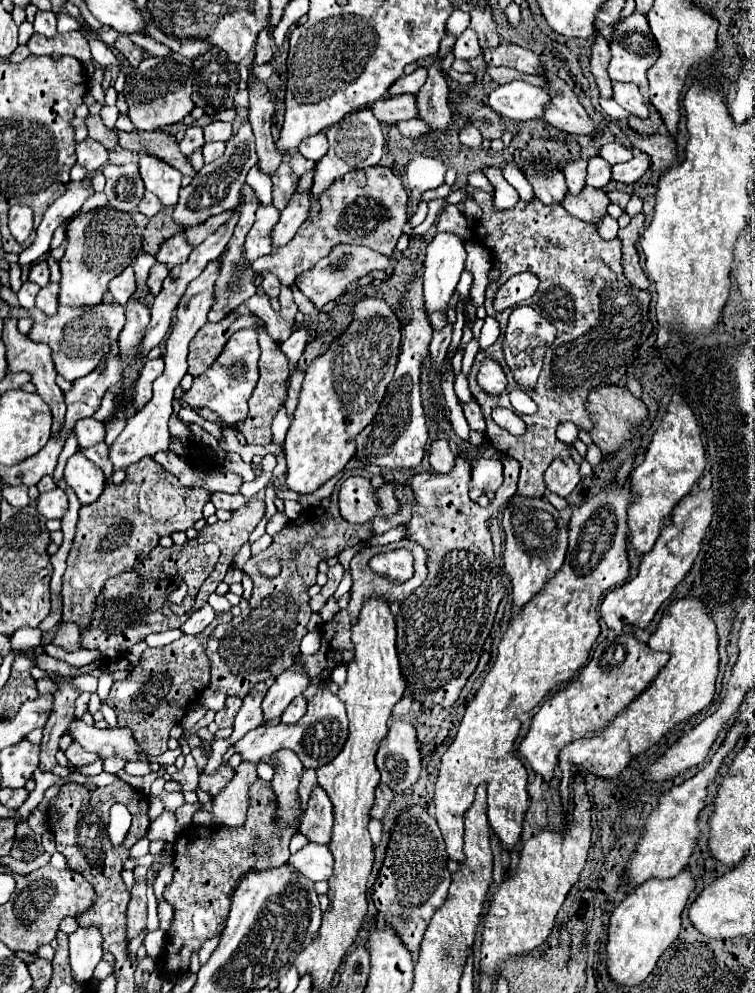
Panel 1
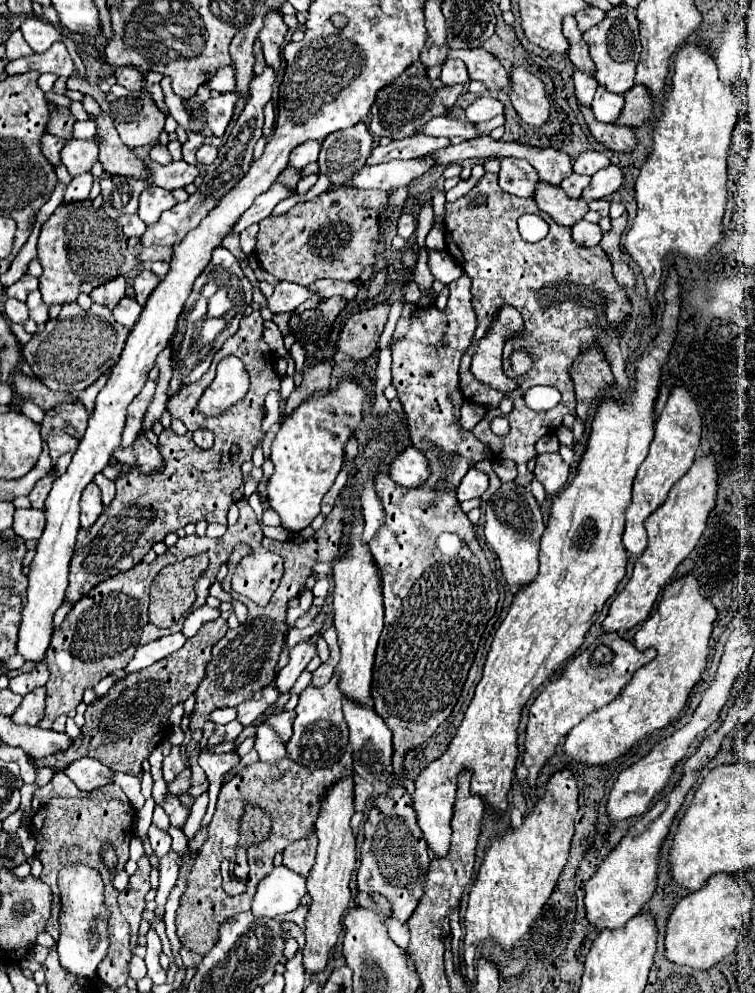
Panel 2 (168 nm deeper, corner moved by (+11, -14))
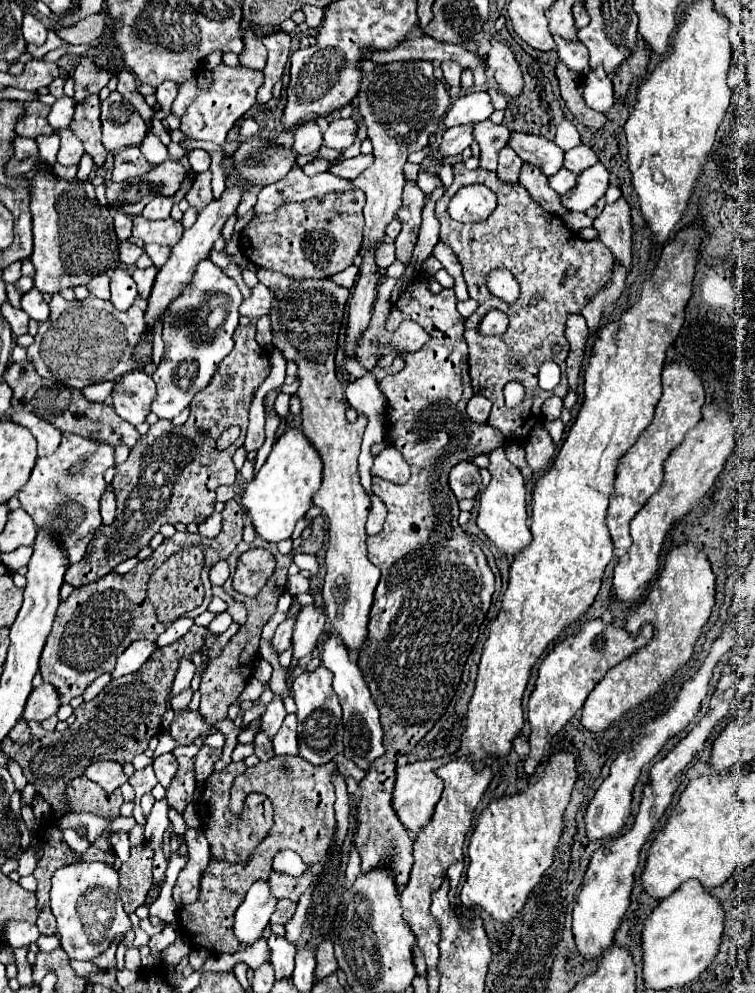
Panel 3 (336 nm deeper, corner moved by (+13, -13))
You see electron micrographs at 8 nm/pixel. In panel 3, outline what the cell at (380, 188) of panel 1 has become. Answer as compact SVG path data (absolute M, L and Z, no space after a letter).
M363 191L331 193L303 203L287 203L271 215L255 215L241 233L245 257L269 271L293 279L325 279L353 265L363 235Z

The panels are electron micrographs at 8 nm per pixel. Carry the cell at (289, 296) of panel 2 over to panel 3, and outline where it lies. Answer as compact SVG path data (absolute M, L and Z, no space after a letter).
M259 283L257 287L253 287L253 295L243 301L239 313L247 315L251 319L253 317L261 317L261 315L267 315L271 311L273 303L275 303L275 293L269 287Z

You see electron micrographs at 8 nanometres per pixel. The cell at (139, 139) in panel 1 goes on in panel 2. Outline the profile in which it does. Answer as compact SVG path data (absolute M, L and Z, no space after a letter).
M101 112L99 116L89 116L97 124L97 138L99 142L99 162L105 172L109 174L119 174L119 176L133 176L133 178L143 178L145 180L145 166L143 162L119 140L117 130L113 128L113 120Z

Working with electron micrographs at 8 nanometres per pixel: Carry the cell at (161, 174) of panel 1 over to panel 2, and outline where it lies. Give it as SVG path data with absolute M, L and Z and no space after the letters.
M149 186L145 192L141 192L141 198L139 198L139 218L145 222L145 224L153 224L157 222L157 218L173 208L177 204L177 200L171 196L169 190L163 190L159 186Z

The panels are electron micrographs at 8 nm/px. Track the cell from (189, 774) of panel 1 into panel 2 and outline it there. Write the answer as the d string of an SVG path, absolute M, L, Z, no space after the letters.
M173 746L171 748L171 754L163 760L163 776L165 776L165 782L171 782L183 768L185 768L185 762L181 758L181 746Z

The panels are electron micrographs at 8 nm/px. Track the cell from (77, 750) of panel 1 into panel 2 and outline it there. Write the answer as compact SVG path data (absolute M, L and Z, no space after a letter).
M81 758L75 760L73 764L69 764L69 768L65 770L65 774L75 782L75 786L83 792L101 788L109 782L113 782L113 770L103 766L99 760L95 758Z

